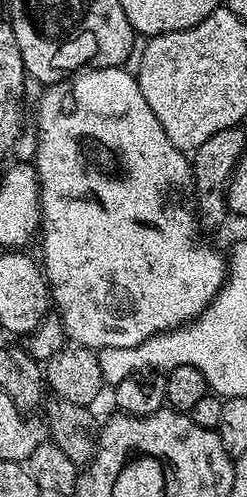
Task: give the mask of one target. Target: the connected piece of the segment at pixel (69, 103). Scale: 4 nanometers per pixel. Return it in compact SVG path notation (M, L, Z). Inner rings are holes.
M98 66L96 68L86 68L78 70L72 76L54 82L48 87L49 90L41 98L41 103L37 106L37 158L35 157L35 165L37 167L37 181L41 184L41 228L39 231L39 243L41 242L40 261L43 263L45 277L49 283L51 291L51 302L54 307L61 309L61 326L65 329L65 334L70 343L78 346L87 346L91 350L102 350L103 348L135 348L139 344L143 344L145 340L156 334L166 334L168 330L175 330L179 326L185 325L187 322L193 321L199 317L204 310L209 307L209 303L221 287L225 285L227 277L227 258L224 253L220 254L213 246L208 246L205 242L200 242L202 227L199 225L199 218L192 209L189 210L185 206L181 206L181 198L173 190L181 190L184 186L188 187L191 182L191 162L187 157L186 151L175 148L175 144L171 144L171 140L167 140L167 132L163 132L163 124L159 124L159 116L155 116L155 112L151 112L151 104L147 104L143 92L139 88L136 77L130 71L120 66Z

